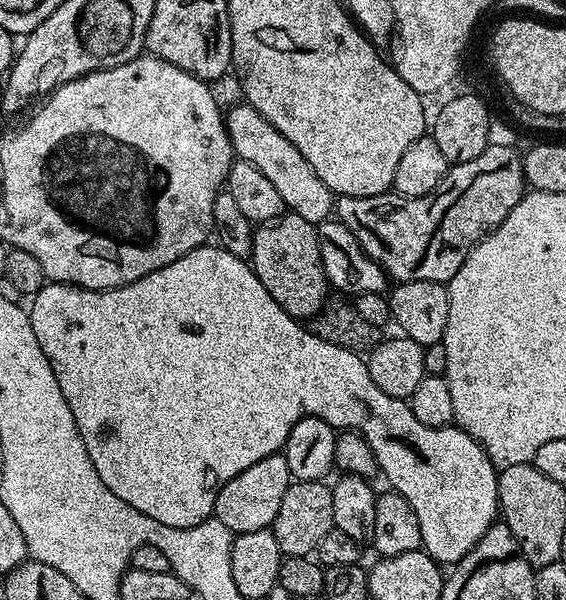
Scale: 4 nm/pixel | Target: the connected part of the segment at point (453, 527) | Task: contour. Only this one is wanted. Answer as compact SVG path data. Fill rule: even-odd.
M214 243L201 245L198 249L188 251L176 263L168 263L168 267L160 267L160 271L152 271L152 275L144 275L144 279L136 279L136 283L128 283L115 289L81 289L78 285L48 283L40 292L33 294L31 305L28 305L32 331L36 335L36 343L40 343L40 351L50 360L52 371L56 375L56 383L60 383L60 391L64 391L64 399L68 399L68 407L72 407L72 419L76 419L76 427L80 431L80 439L84 439L84 447L88 447L88 459L92 459L100 479L112 491L112 495L120 495L128 507L136 507L148 519L156 519L156 523L164 523L167 527L196 527L196 523L211 520L214 515L216 495L240 471L248 471L252 463L260 463L268 455L279 452L285 446L288 435L296 423L305 417L318 417L328 423L335 431L353 431L361 433L368 447L376 455L376 463L381 476L393 492L400 494L408 503L412 503L412 511L416 511L416 519L420 519L420 535L422 549L439 566L453 567L458 564L486 532L496 524L499 516L498 507L498 474L499 470L488 459L484 447L472 439L457 425L451 423L444 427L424 427L416 415L412 415L409 404L401 397L384 395L376 383L372 383L372 375L368 371L366 361L359 354L325 342L324 339L311 332L301 320L295 319L268 295L264 283L254 274L249 260L228 255Z

